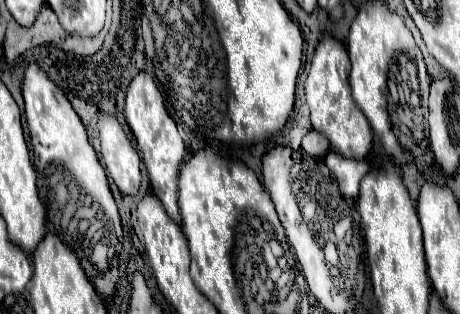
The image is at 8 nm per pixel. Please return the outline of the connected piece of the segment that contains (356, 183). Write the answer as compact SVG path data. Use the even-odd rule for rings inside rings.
M328 152L324 160L326 160L326 166L330 168L332 176L340 182L342 194L350 196L350 198L356 198L358 188L360 188L360 180L370 170L370 164L366 160L344 158L336 152Z

